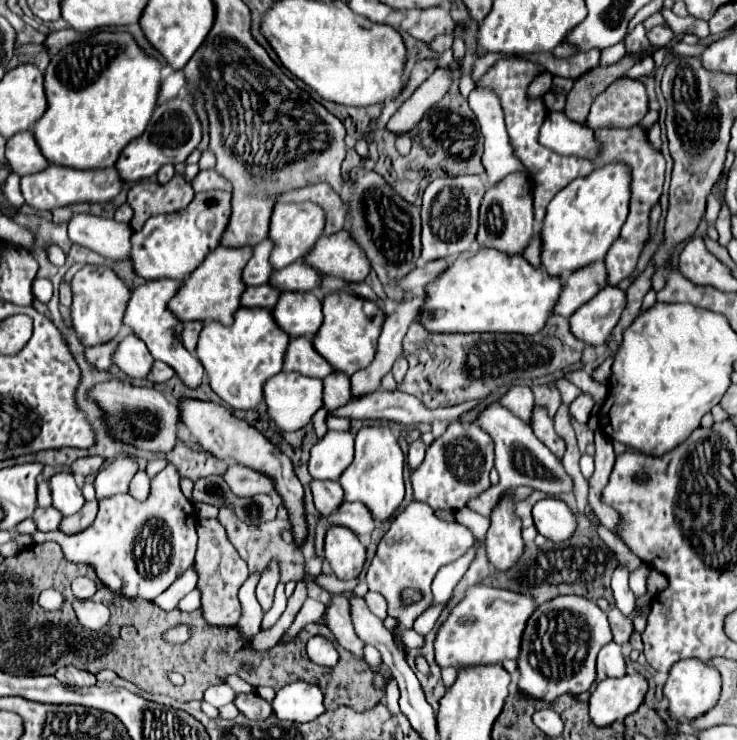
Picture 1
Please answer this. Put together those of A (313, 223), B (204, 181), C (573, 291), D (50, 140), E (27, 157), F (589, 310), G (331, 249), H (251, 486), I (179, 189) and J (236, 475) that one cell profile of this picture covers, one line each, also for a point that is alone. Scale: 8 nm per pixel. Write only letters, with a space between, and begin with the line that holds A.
A
B
C
D
E
F
G
H J
I

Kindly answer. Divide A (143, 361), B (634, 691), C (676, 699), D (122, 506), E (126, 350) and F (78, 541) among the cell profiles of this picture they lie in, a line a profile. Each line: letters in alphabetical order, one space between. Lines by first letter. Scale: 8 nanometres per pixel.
A E
B
C
D F

